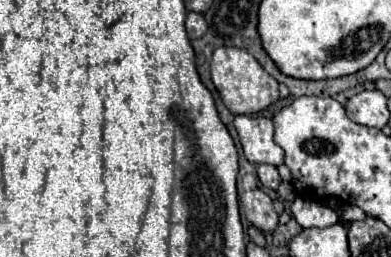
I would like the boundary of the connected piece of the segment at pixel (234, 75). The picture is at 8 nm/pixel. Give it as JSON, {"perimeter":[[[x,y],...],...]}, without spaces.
{"perimeter":[[[223,46],[217,48],[213,52],[211,58],[211,80],[223,100],[223,104],[227,106],[227,110],[235,116],[239,114],[259,114],[265,108],[269,108],[271,104],[275,104],[279,100],[279,90],[277,90],[277,80],[273,80],[261,66],[259,62],[241,48],[231,48],[231,46]]]}

